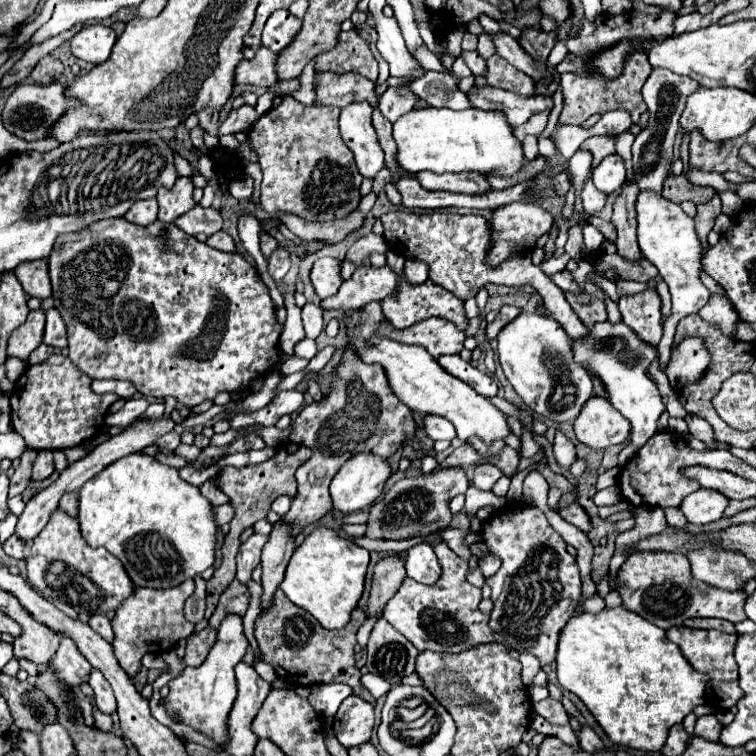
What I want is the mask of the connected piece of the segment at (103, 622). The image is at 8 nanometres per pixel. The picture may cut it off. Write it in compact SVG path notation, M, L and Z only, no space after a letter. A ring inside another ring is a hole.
M103 614L103 616L91 616L89 626L91 626L99 636L103 636L109 644L113 644L113 640L115 640L113 628L111 628L111 622L109 622L109 618L107 618L105 614Z

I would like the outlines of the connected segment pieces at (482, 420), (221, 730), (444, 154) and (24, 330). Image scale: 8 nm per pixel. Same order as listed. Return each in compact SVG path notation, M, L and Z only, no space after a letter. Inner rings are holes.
M371 302L361 310L349 312L347 314L347 326L351 328L349 332L349 342L355 346L355 350L359 352L359 356L367 362L377 362L385 368L385 374L389 378L389 384L393 388L393 392L397 394L397 398L409 406L415 412L423 412L423 414L435 414L435 416L443 416L447 418L455 430L457 430L457 438L467 442L471 436L477 436L483 440L485 446L491 446L497 440L505 440L511 434L511 428L507 424L507 418L501 410L497 410L487 398L475 394L471 390L471 386L467 386L465 382L457 380L455 376L443 372L443 368L439 368L439 364L429 356L429 352L423 346L409 346L409 344L399 344L395 340L387 340L375 334L377 322L383 320L383 310L381 304ZM365 340L371 340L371 348L365 346Z
M227 616L217 630L217 642L211 648L207 660L197 668L187 666L179 678L175 678L167 684L169 696L165 698L165 710L167 710L169 718L173 722L187 724L187 726L195 728L197 732L205 734L219 748L227 746L227 742L229 742L227 718L229 718L229 712L237 698L237 684L235 684L237 680L235 680L233 668L237 666L237 662L243 660L247 646L249 646L249 642L245 638L241 618Z
M413 108L393 124L393 138L399 150L397 160L407 172L481 172L509 178L533 162L523 154L523 146L515 138L507 116L499 110Z
M43 310L29 312L27 320L19 328L15 328L15 332L11 332L11 336L9 336L7 356L27 360L29 354L43 340L43 326L45 326L45 312Z

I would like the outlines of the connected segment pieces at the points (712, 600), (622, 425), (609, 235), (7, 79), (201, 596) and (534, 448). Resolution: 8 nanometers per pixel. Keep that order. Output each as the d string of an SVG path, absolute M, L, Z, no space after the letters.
M635 552L631 554L617 572L615 578L617 592L623 598L627 610L637 612L645 620L657 624L663 630L681 626L687 618L723 618L729 622L745 620L743 604L745 592L719 592L719 588L709 588L697 582L691 572L687 558L675 552Z
M591 396L575 418L575 436L589 448L607 448L627 440L631 424L601 396Z
M589 216L589 218L587 218L587 222L589 222L589 224L593 224L597 230L601 230L601 232L603 232L603 236L605 236L607 240L615 242L615 230L613 230L613 224L611 224L611 222L603 222L599 216Z
M77 24L75 28L71 28L71 30L67 30L67 32L63 32L63 34L59 34L59 36L55 36L55 38L49 38L49 40L45 40L45 42L41 42L41 44L35 44L35 46L31 46L23 56L21 56L21 60L17 60L15 62L15 66L3 76L3 80L1 80L1 86L3 88L7 88L7 86L13 86L13 84L17 84L17 82L21 82L23 78L27 78L29 74L31 74L31 70L35 68L35 64L43 58L43 56L47 56L51 50L55 50L59 44L63 44L65 40L69 40L69 38L73 38L75 36L75 32L79 32L83 26L81 24Z
M195 576L195 592L193 596L185 602L185 618L193 624L203 620L203 612L205 612L205 580L201 576Z
M523 427L523 435L521 437L522 442L522 450L521 450L521 456L522 458L531 458L533 455L535 455L539 449L540 445L537 444L532 437L531 432Z

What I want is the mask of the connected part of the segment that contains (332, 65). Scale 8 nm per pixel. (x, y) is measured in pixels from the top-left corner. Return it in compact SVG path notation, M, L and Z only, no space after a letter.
M355 30L341 32L339 42L329 52L317 56L315 70L331 70L331 72L359 72L369 80L377 80L377 62L369 52L369 44L357 36Z

